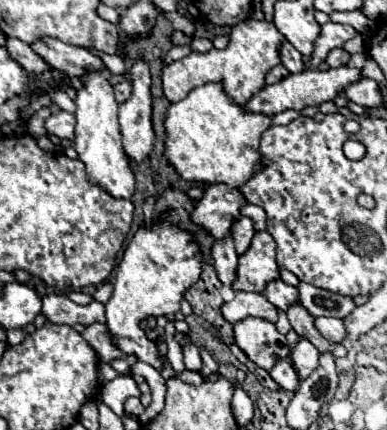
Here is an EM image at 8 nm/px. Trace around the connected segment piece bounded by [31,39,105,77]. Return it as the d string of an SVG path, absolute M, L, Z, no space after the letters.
M41 39L31 45L49 65L61 69L67 77L83 75L83 69L105 69L101 57L93 55L89 49L73 47L57 39Z

